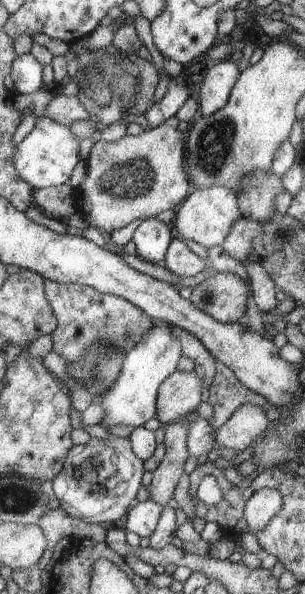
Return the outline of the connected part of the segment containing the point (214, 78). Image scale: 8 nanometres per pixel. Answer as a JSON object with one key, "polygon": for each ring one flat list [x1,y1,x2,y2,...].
{"polygon":[[229,58,209,68,199,92,199,113,208,116,222,110,240,76,240,68]]}

